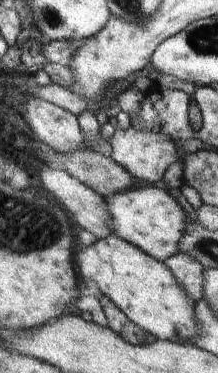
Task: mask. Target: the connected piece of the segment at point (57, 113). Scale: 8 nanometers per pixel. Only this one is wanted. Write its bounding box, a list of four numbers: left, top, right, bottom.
[25,97,89,153]

